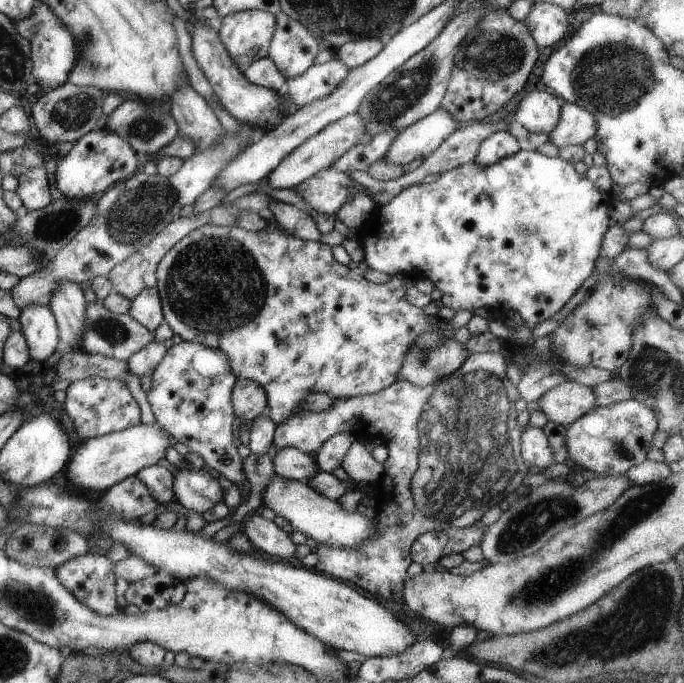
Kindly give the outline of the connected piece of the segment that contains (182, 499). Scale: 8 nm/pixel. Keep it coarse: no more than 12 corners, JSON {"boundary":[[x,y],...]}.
{"boundary":[[207,468],[179,469],[176,507],[202,515],[225,491]]}

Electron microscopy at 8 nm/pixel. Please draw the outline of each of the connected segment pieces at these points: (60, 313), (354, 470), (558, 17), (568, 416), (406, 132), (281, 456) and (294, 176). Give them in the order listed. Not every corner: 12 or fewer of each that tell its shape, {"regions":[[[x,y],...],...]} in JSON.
{"regions":[[[62,281],[48,305],[59,339],[72,351],[79,342],[87,305],[78,283]],[[360,440],[341,467],[356,483],[377,483],[385,472]],[[536,1],[523,23],[540,48],[566,36],[569,11]],[[558,383],[537,400],[549,421],[568,426],[595,406],[594,391]],[[440,108],[405,128],[382,158],[404,167],[432,154],[458,126]],[[296,447],[278,449],[276,474],[303,483],[319,471]],[[359,112],[328,123],[268,175],[295,188],[350,150],[365,132]]]}

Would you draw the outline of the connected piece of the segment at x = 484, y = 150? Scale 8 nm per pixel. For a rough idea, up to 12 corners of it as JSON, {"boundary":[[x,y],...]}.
{"boundary":[[507,130],[480,143],[474,162],[487,167],[516,154],[520,145]]}

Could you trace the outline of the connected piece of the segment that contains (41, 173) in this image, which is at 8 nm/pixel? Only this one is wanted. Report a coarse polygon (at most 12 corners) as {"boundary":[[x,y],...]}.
{"boundary":[[45,167],[27,170],[15,193],[24,211],[54,202]]}

